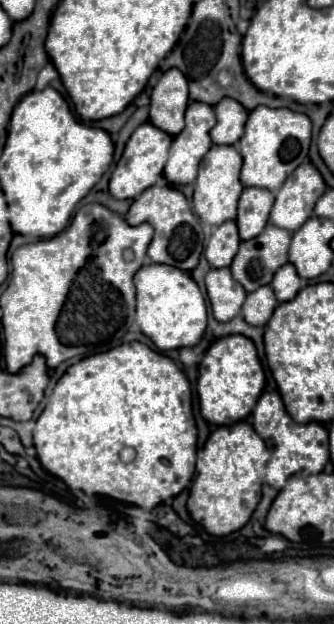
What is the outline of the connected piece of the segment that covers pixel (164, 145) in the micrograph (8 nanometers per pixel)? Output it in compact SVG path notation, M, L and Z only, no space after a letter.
M142 123L128 139L126 149L122 153L122 159L118 161L116 169L112 171L110 177L110 193L116 199L134 199L138 197L144 189L152 187L158 177L162 175L164 163L168 159L168 149L172 145L172 137L168 133L164 133L162 129L156 129L152 123Z

